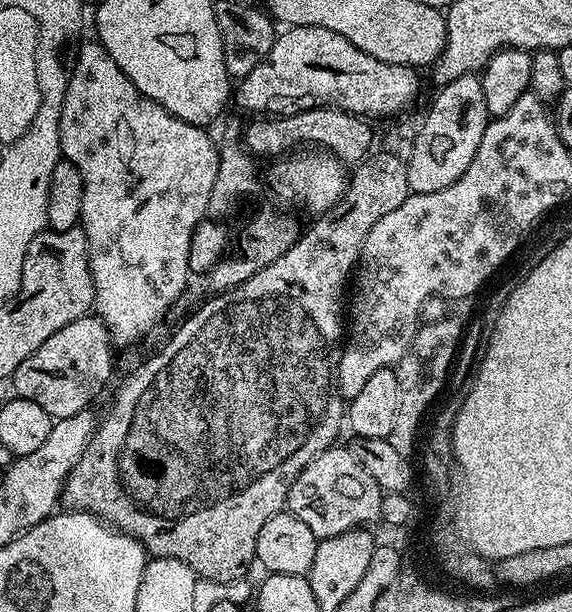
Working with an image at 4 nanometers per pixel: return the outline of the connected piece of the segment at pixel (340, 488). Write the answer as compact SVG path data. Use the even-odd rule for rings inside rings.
M328 447L319 456L312 458L312 462L308 462L308 466L304 466L304 470L300 470L292 482L286 499L288 511L300 518L300 522L305 522L308 530L312 530L319 541L370 526L381 514L384 493L376 478L372 478L372 474L368 474L368 470L356 462L349 447L338 447Z

